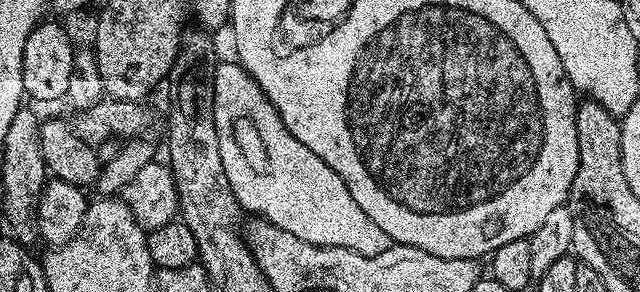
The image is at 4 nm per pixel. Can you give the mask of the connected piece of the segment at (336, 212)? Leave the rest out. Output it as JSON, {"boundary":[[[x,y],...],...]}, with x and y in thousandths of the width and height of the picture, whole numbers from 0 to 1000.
{"boundary":[[[369,212],[341,216],[333,257],[336,308],[336,459],[342,459],[342,527],[348,538],[348,582],[355,596],[355,623],[361,623],[361,651],[367,678],[392,733],[406,733],[423,757],[436,788],[448,788],[448,801],[461,801],[461,815],[473,815],[473,829],[486,829],[498,842],[530,842],[542,856],[555,856],[569,877],[584,877],[605,856],[611,832],[608,812],[555,705],[555,678],[542,651],[536,610],[505,555],[467,473],[461,473],[442,432],[439,394],[417,336],[398,277],[383,250],[381,233]]]}

